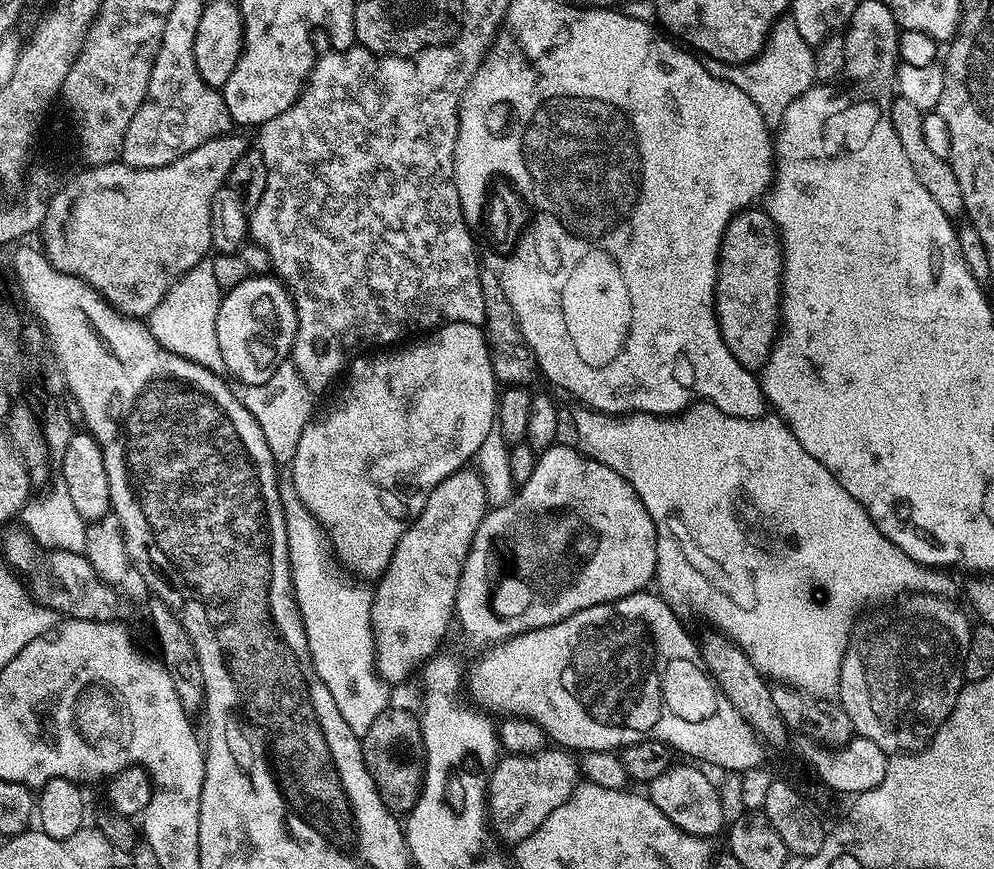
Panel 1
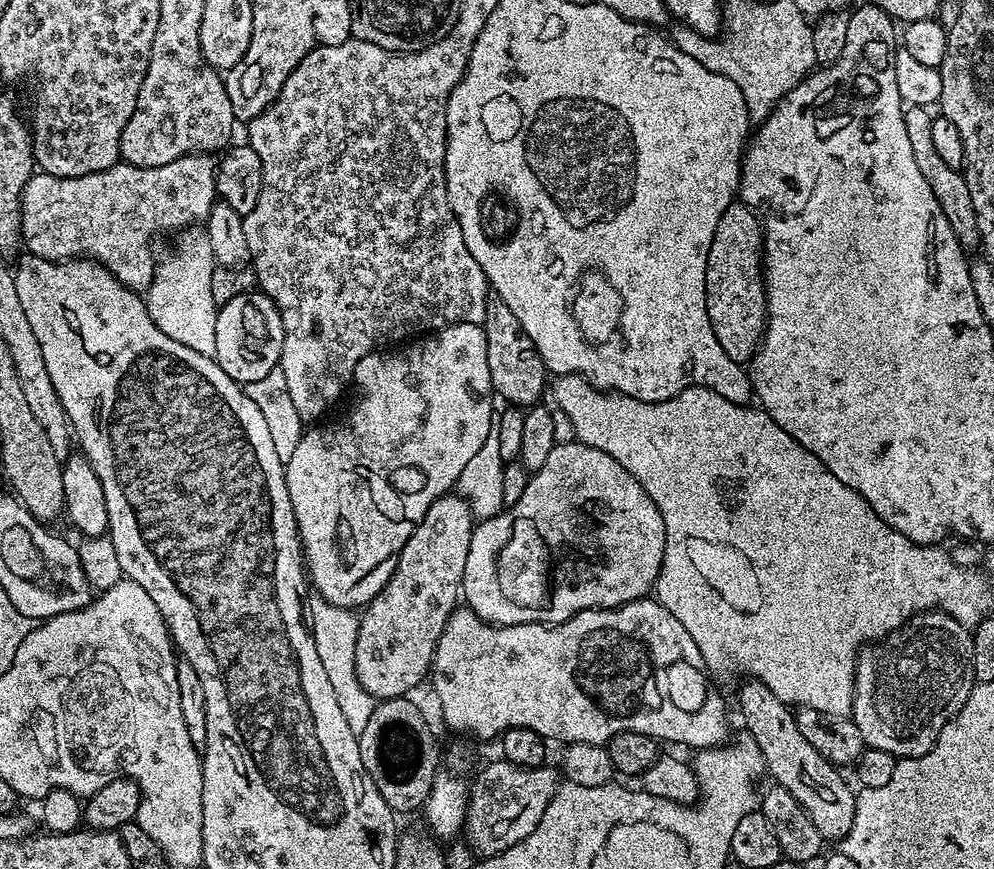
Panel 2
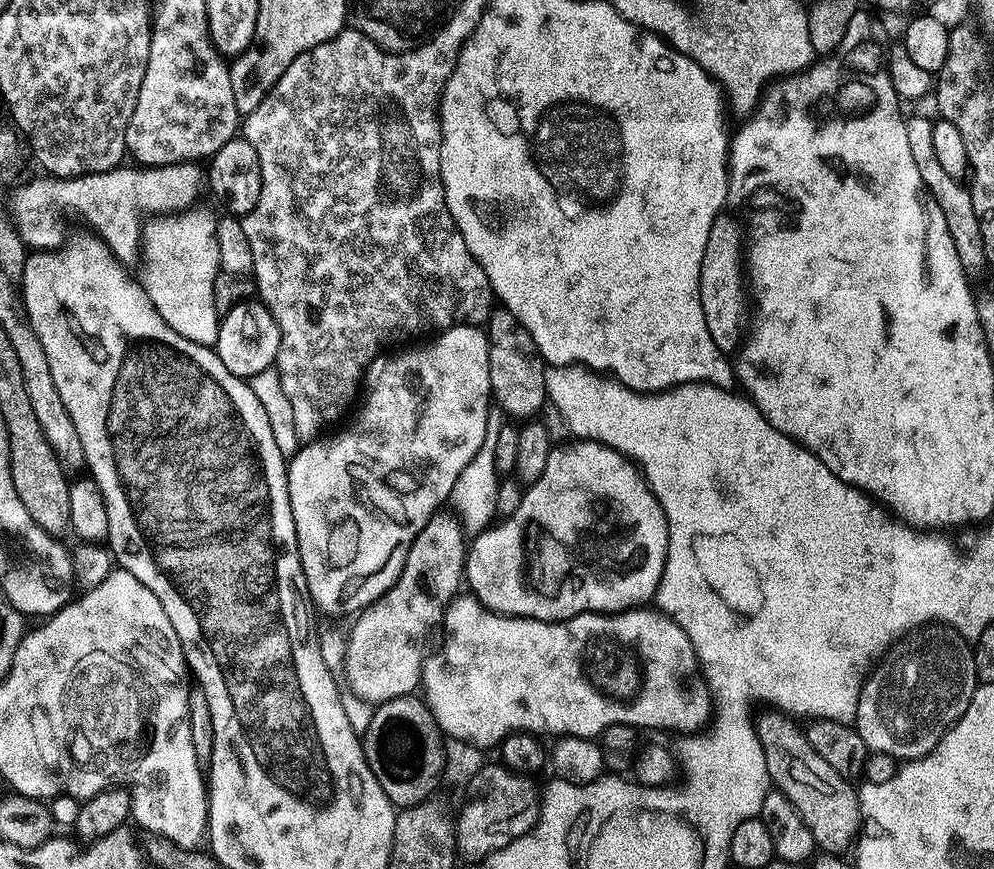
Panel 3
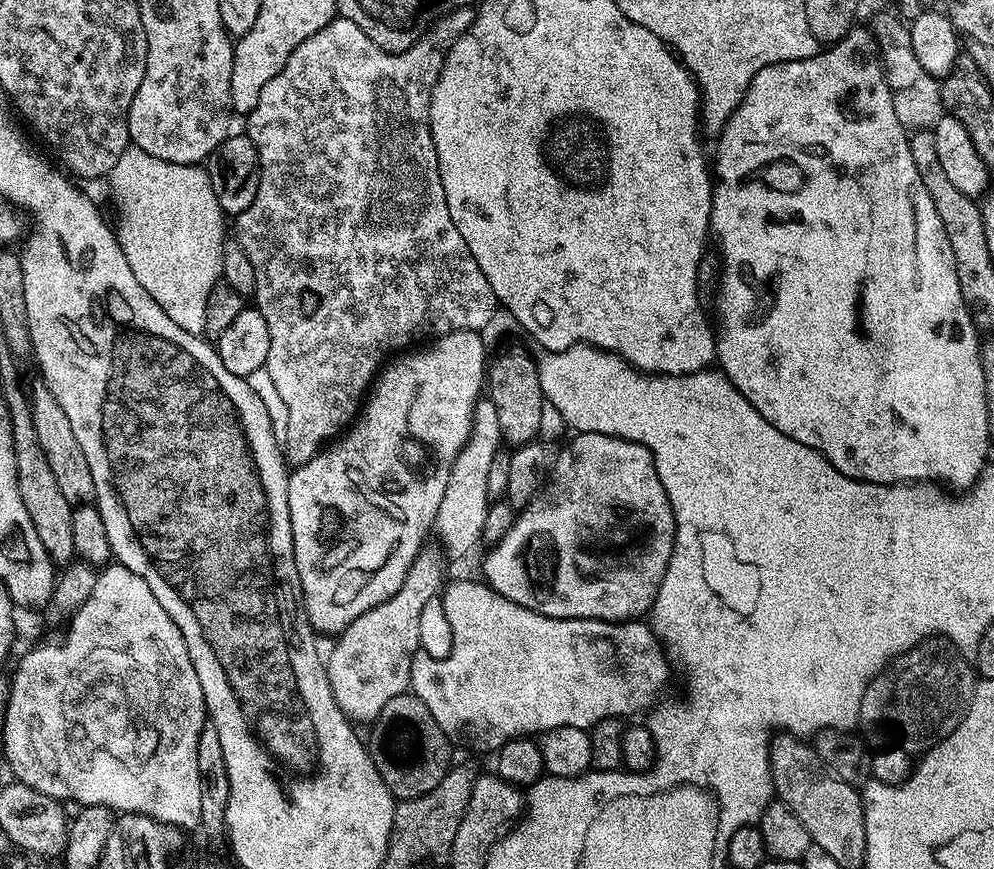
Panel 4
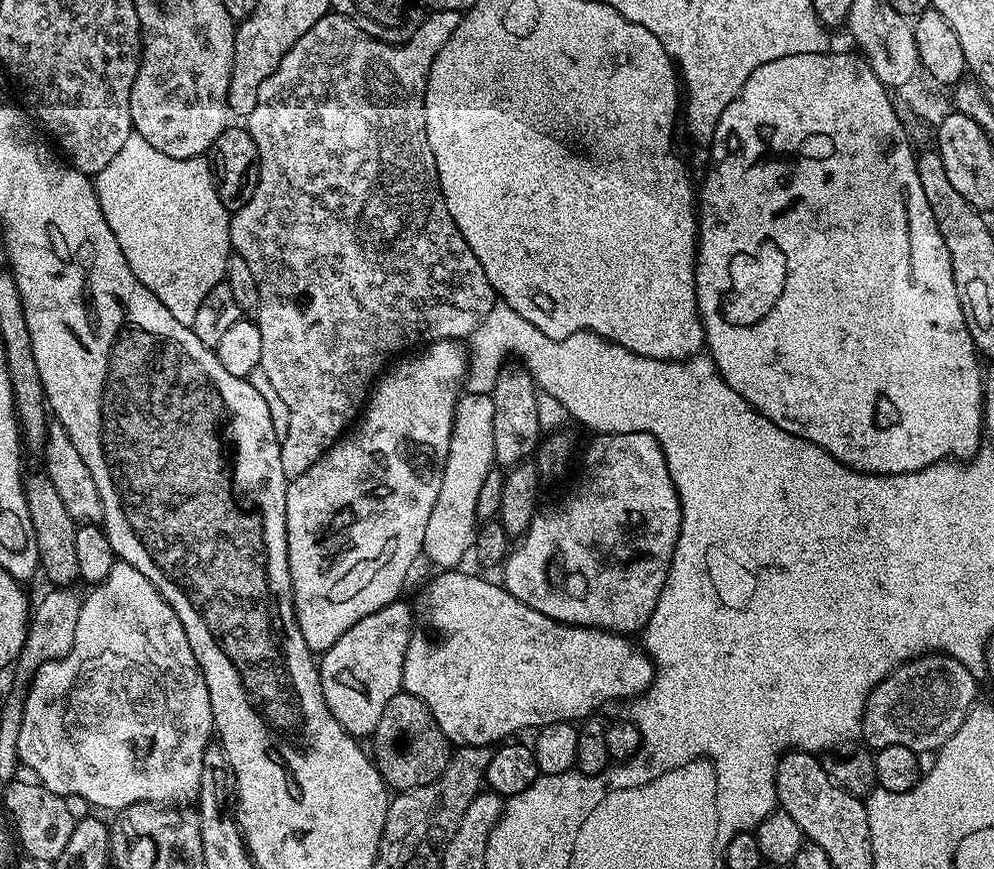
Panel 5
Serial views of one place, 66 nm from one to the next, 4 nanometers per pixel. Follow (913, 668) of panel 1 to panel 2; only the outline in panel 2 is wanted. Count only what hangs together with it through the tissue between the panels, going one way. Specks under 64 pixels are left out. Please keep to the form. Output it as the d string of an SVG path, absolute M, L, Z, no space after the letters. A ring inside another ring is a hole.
M935 610L917 614L901 628L888 633L882 641L884 648L877 654L875 647L861 651L856 661L856 685L851 720L858 726L868 748L888 751L897 758L911 758L926 754L934 745L938 734L962 710L966 698L976 687L972 669L972 632L945 612Z

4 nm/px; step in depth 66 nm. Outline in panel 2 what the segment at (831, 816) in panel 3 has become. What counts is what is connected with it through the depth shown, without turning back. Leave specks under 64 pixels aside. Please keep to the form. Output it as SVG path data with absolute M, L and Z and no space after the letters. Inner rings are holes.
M749 679L740 688L740 708L744 711L744 724L747 735L751 736L764 759L767 775L780 784L810 814L818 834L826 842L839 842L844 839L854 822L857 793L843 780L841 769L826 762L798 730L793 709L780 701L760 680Z

